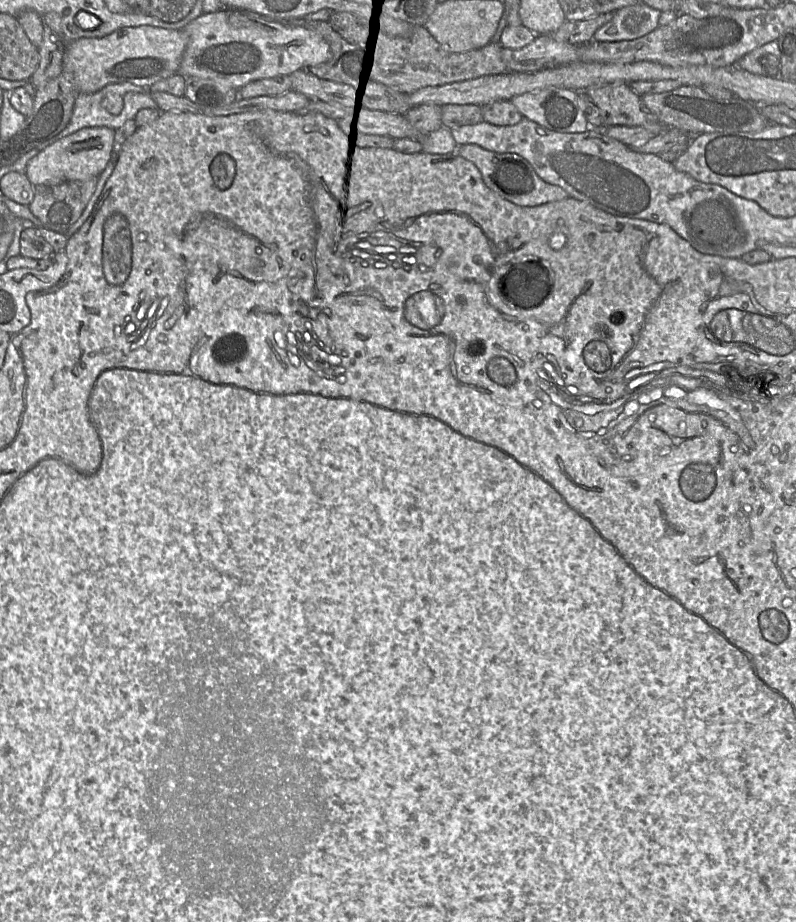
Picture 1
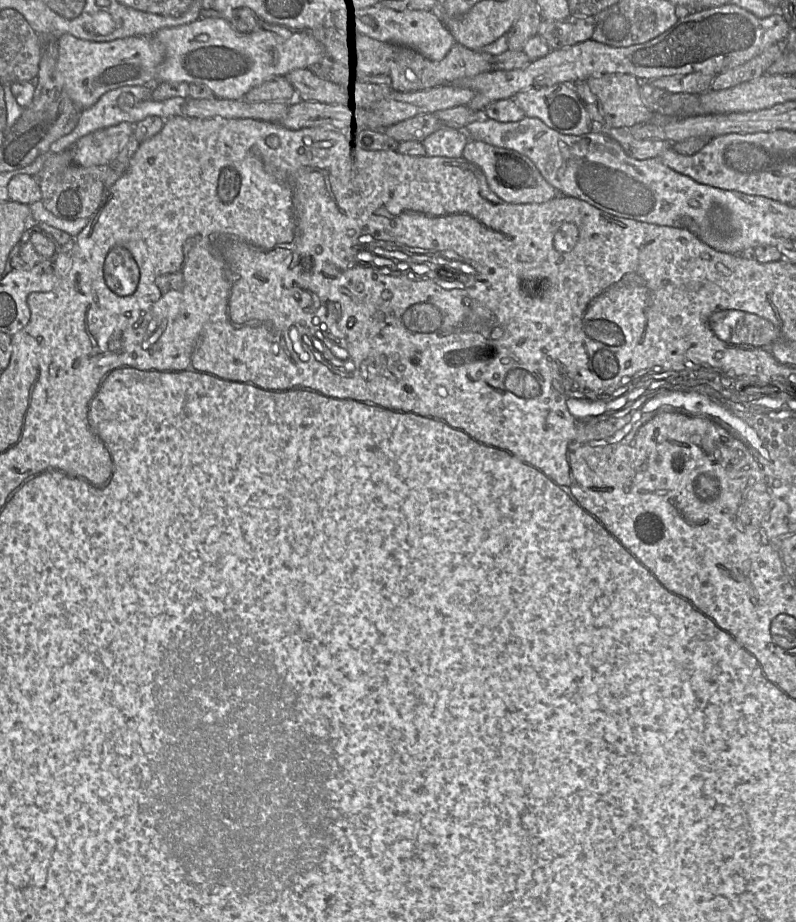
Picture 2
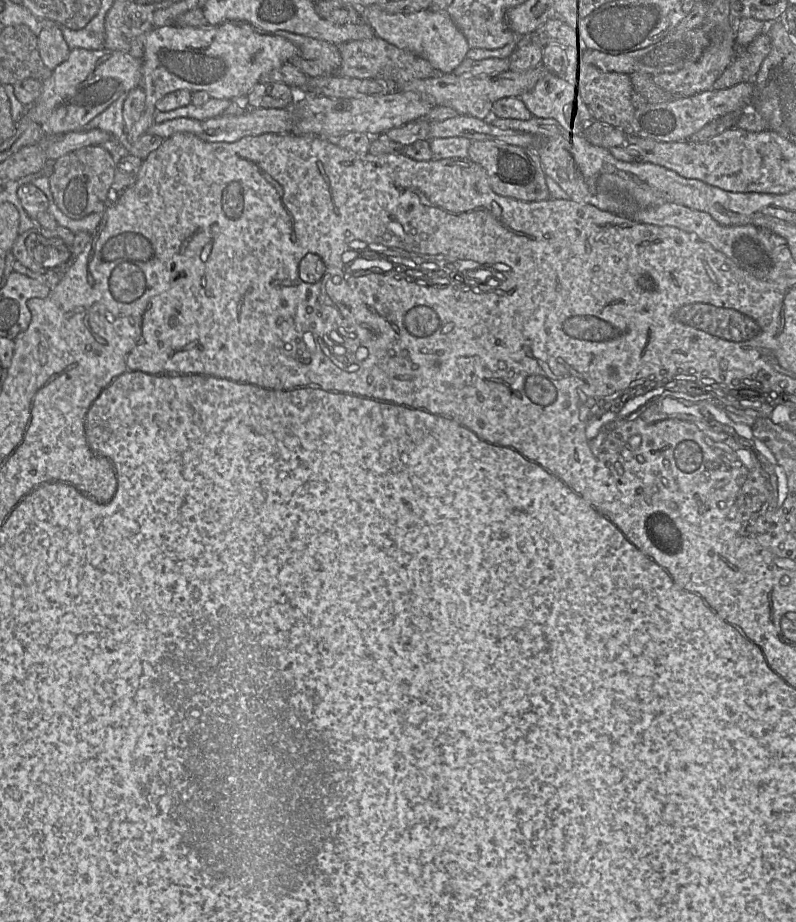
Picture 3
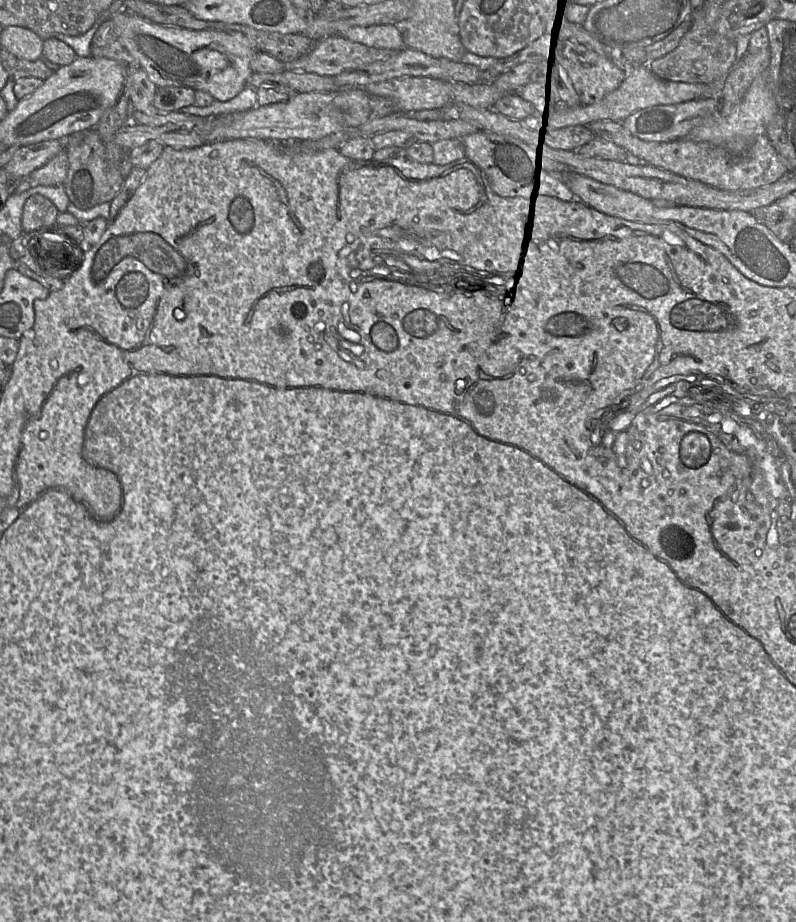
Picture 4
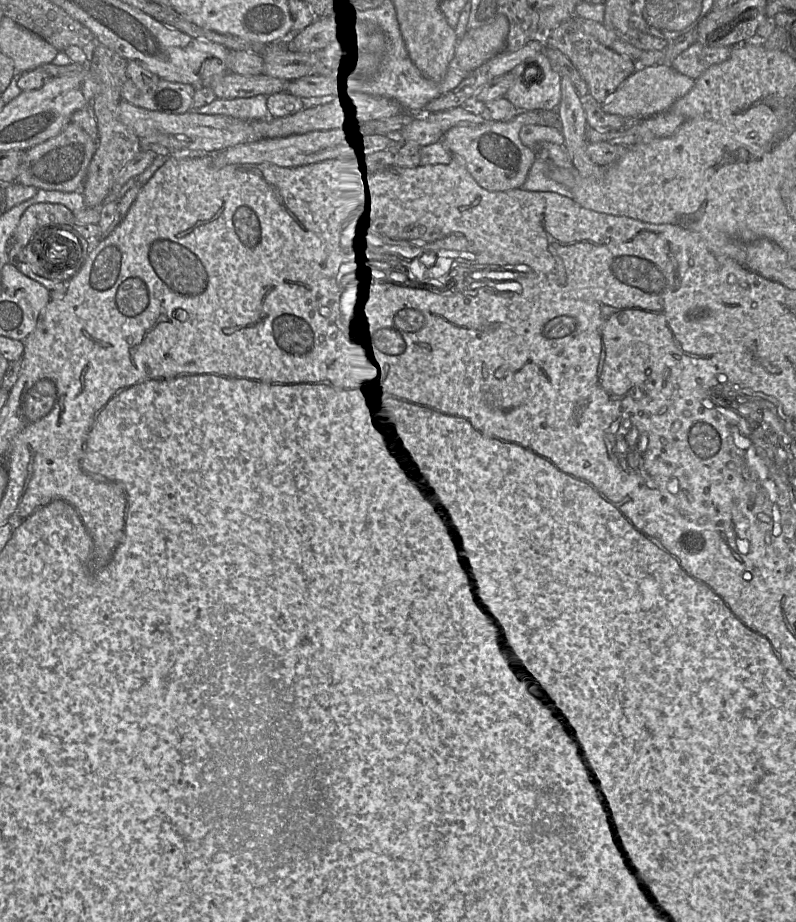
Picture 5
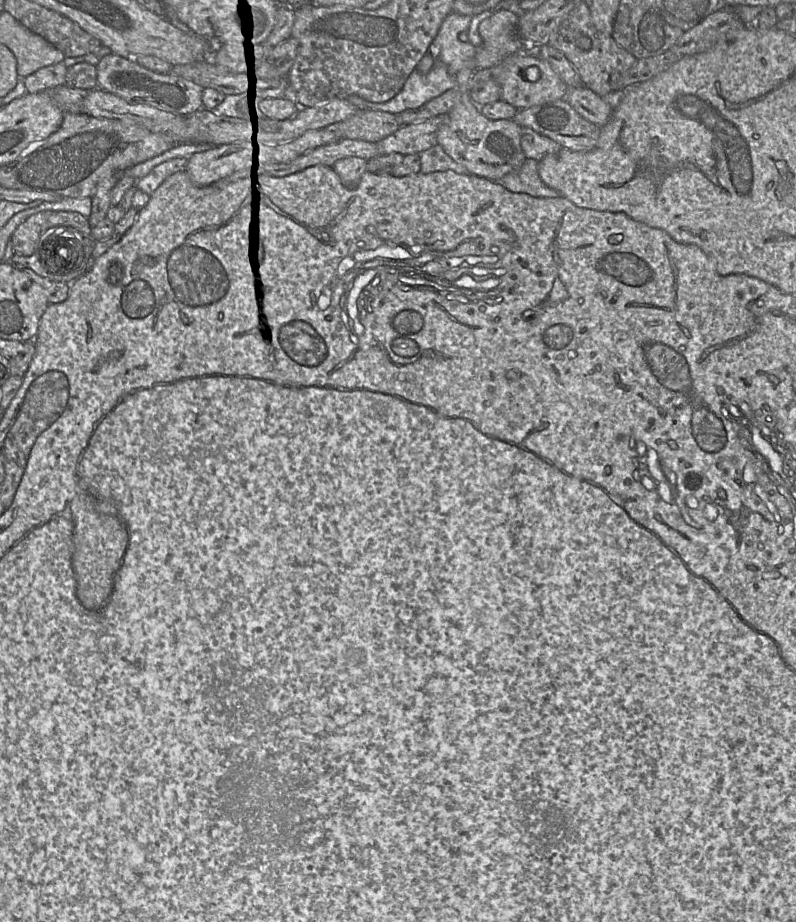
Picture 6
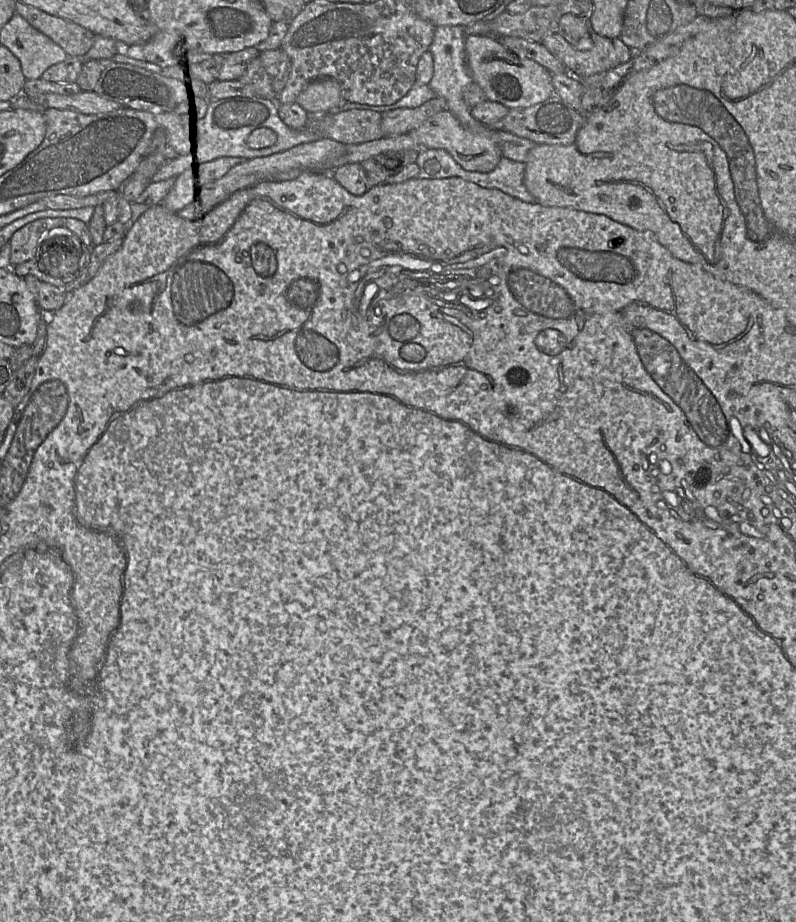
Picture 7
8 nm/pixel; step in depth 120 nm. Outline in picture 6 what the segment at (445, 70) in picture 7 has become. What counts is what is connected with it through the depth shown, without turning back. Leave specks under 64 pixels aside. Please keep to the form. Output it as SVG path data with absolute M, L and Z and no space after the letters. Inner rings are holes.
M453 11L449 13L429 46L428 53L454 76L464 68L473 67L476 48L458 37L460 32L468 30L471 17Z

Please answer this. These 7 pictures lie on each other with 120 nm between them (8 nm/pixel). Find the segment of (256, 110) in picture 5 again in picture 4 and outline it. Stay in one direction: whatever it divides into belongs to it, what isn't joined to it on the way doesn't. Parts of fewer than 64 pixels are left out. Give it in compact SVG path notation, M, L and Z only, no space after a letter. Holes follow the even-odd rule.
M246 86L238 95L227 101L217 101L206 107L195 104L181 108L178 112L199 117L218 116L224 114L240 113L258 107L257 92L255 88Z

